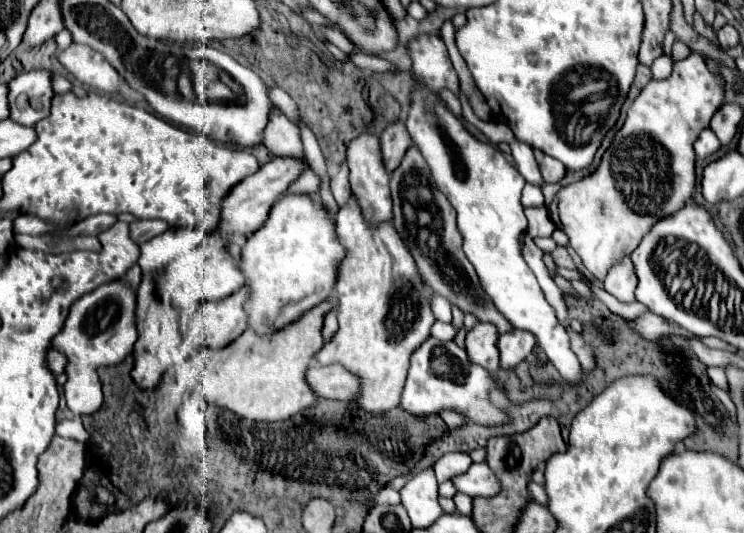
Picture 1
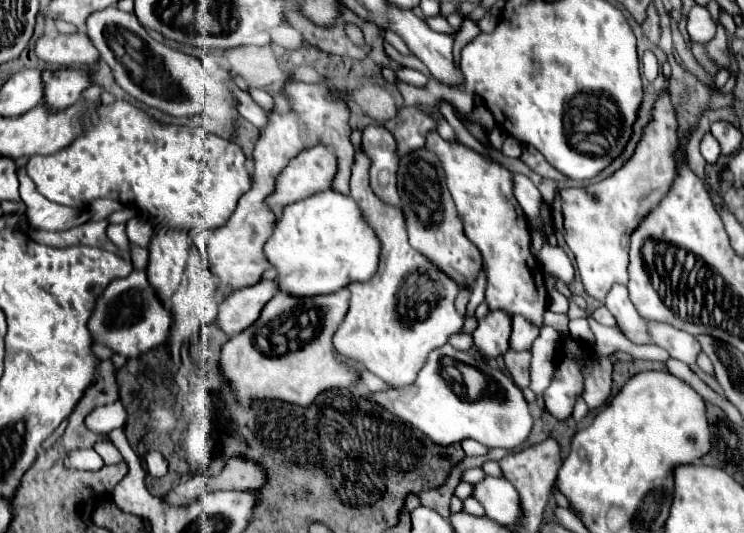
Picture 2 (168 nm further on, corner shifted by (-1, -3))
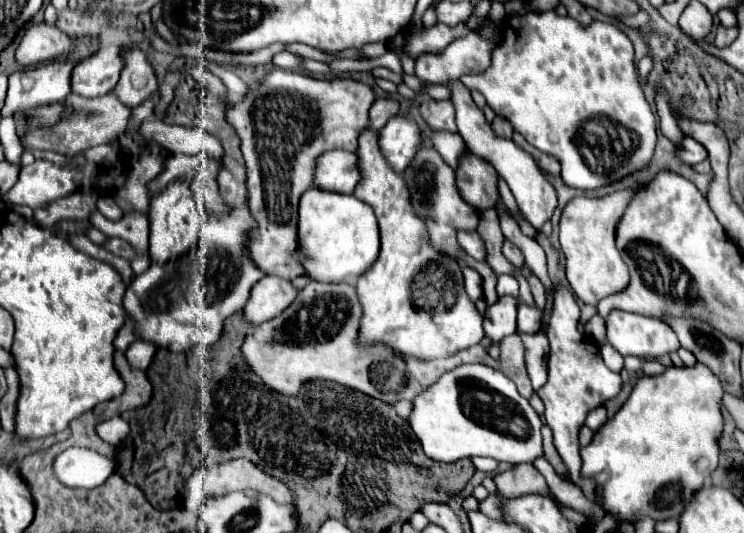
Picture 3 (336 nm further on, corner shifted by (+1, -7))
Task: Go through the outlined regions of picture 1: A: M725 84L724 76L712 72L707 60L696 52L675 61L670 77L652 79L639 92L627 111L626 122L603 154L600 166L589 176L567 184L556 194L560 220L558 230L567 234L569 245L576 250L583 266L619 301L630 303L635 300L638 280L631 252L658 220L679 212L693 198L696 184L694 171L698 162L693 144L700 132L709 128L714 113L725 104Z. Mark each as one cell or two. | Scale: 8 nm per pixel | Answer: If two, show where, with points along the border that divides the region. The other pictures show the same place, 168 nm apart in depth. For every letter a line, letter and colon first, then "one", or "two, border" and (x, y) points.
A: two, border (630, 254), (625, 253), (619, 258), (606, 271), (601, 283)

